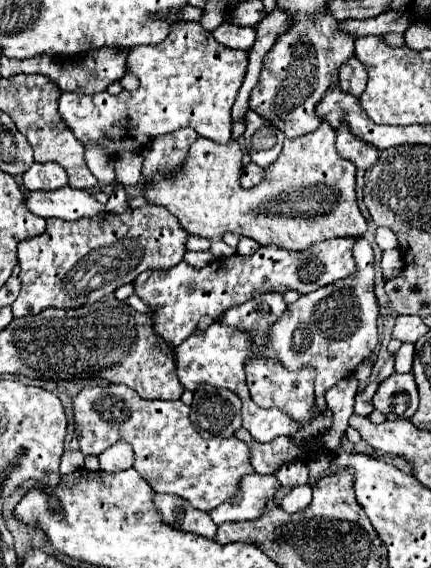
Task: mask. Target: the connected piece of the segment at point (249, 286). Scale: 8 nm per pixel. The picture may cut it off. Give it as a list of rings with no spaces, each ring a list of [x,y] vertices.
[[[329,239],[325,243],[317,243],[305,251],[285,251],[281,247],[259,247],[253,255],[231,255],[225,259],[215,259],[203,269],[195,269],[181,261],[179,265],[161,271],[149,269],[137,275],[133,281],[135,295],[145,301],[155,317],[155,331],[167,343],[179,345],[185,341],[193,329],[197,327],[203,315],[211,315],[219,319],[221,313],[229,307],[241,305],[261,293],[277,291],[285,293],[295,289],[299,293],[311,293],[321,285],[343,279],[353,273],[353,255],[351,255],[353,239]]]

